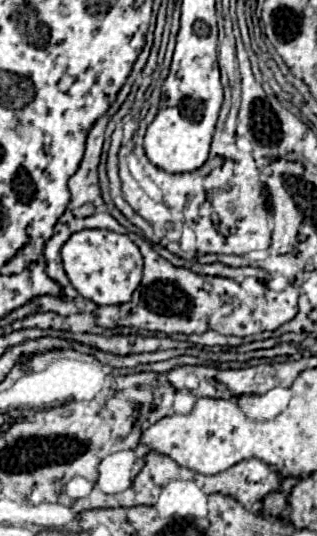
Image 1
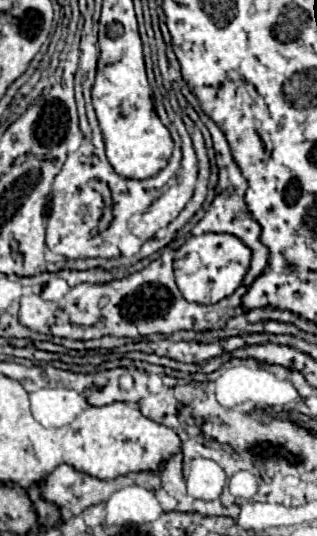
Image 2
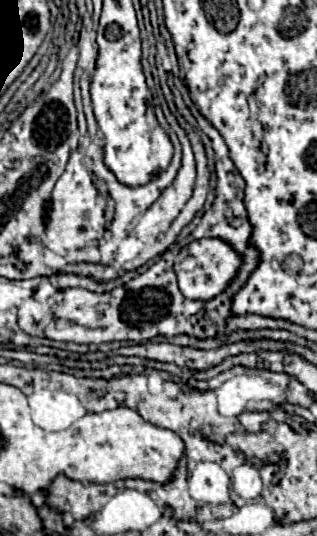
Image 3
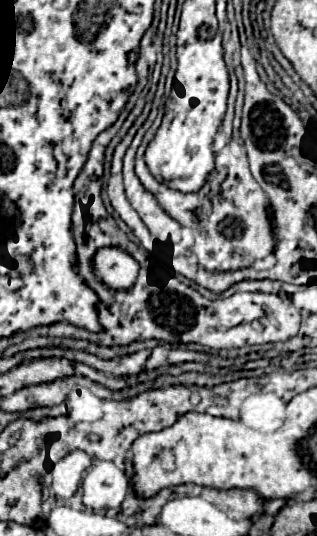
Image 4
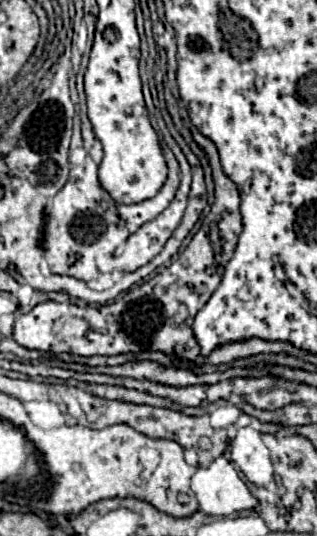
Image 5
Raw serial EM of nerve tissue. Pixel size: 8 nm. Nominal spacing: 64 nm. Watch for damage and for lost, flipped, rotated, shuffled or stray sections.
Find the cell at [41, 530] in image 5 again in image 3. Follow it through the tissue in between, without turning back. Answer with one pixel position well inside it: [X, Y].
[12, 513]

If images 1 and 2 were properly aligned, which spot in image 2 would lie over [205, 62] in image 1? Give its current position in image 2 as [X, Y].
[111, 62]

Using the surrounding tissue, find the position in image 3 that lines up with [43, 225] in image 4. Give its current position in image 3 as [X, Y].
[273, 225]

